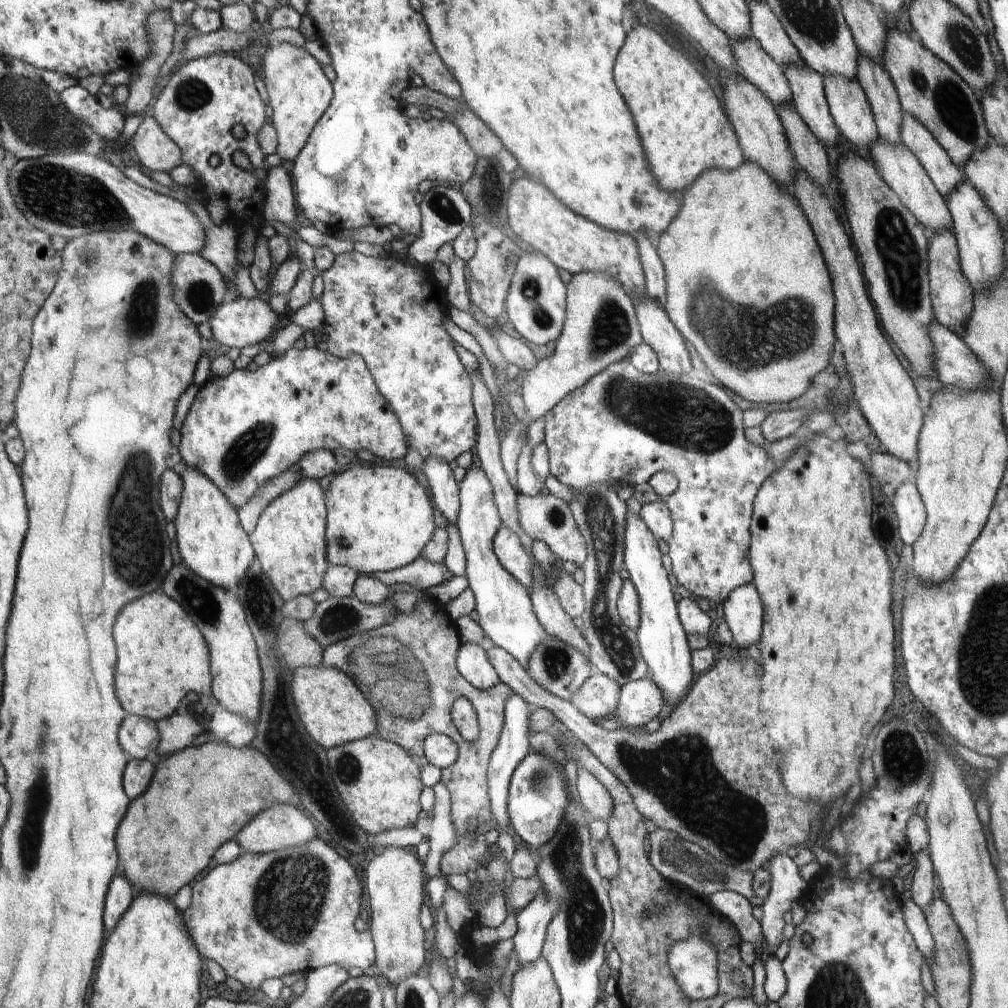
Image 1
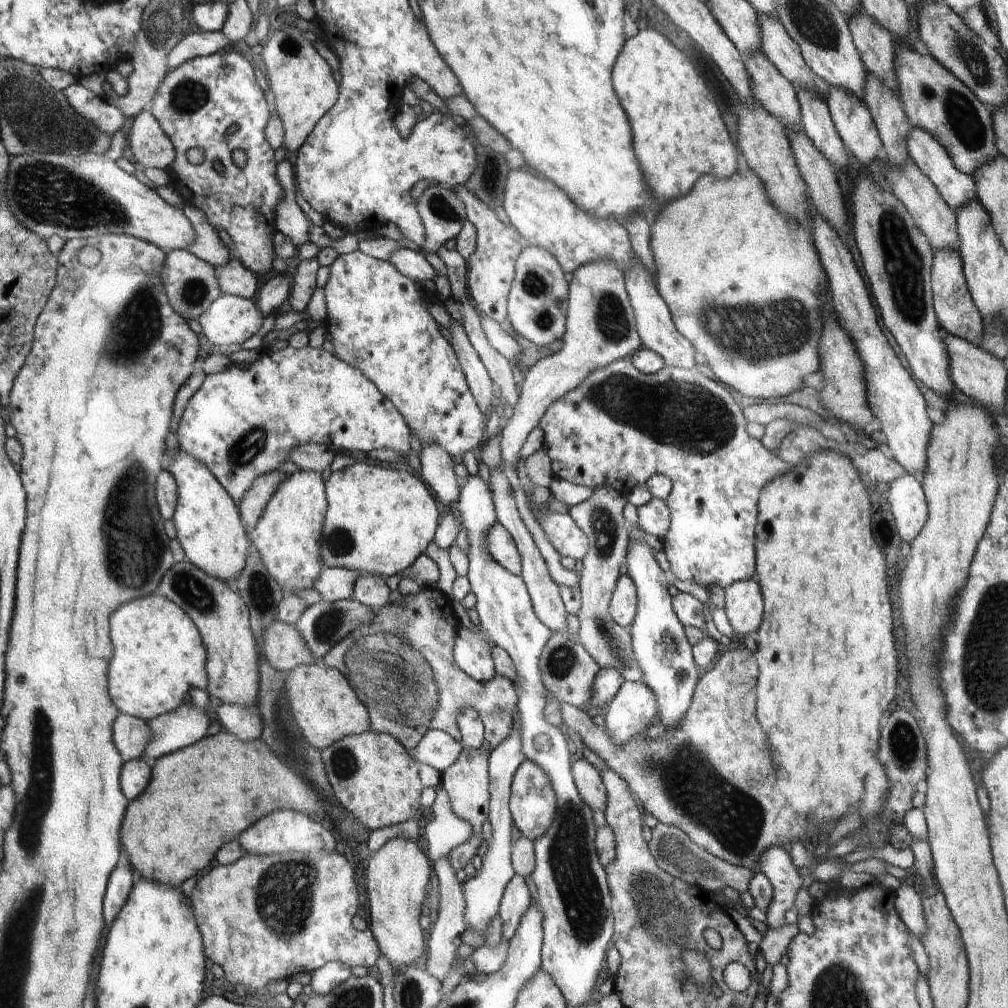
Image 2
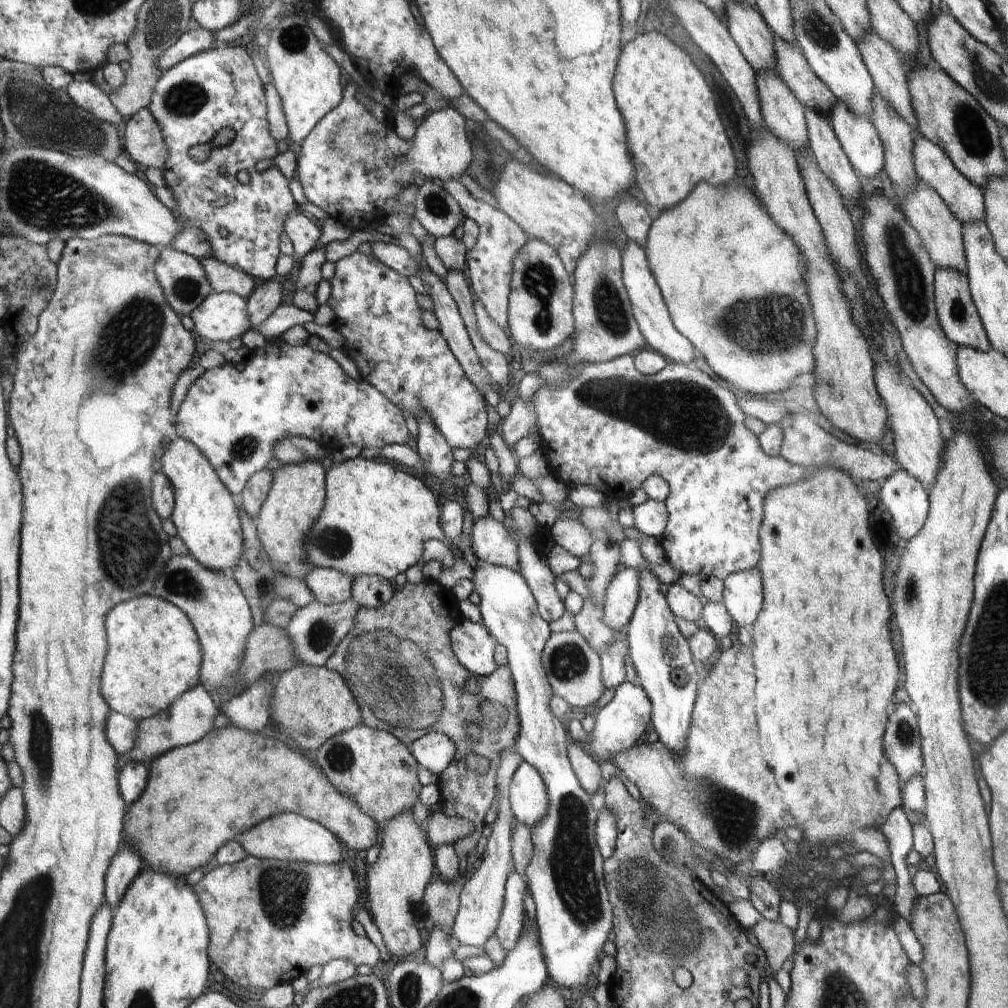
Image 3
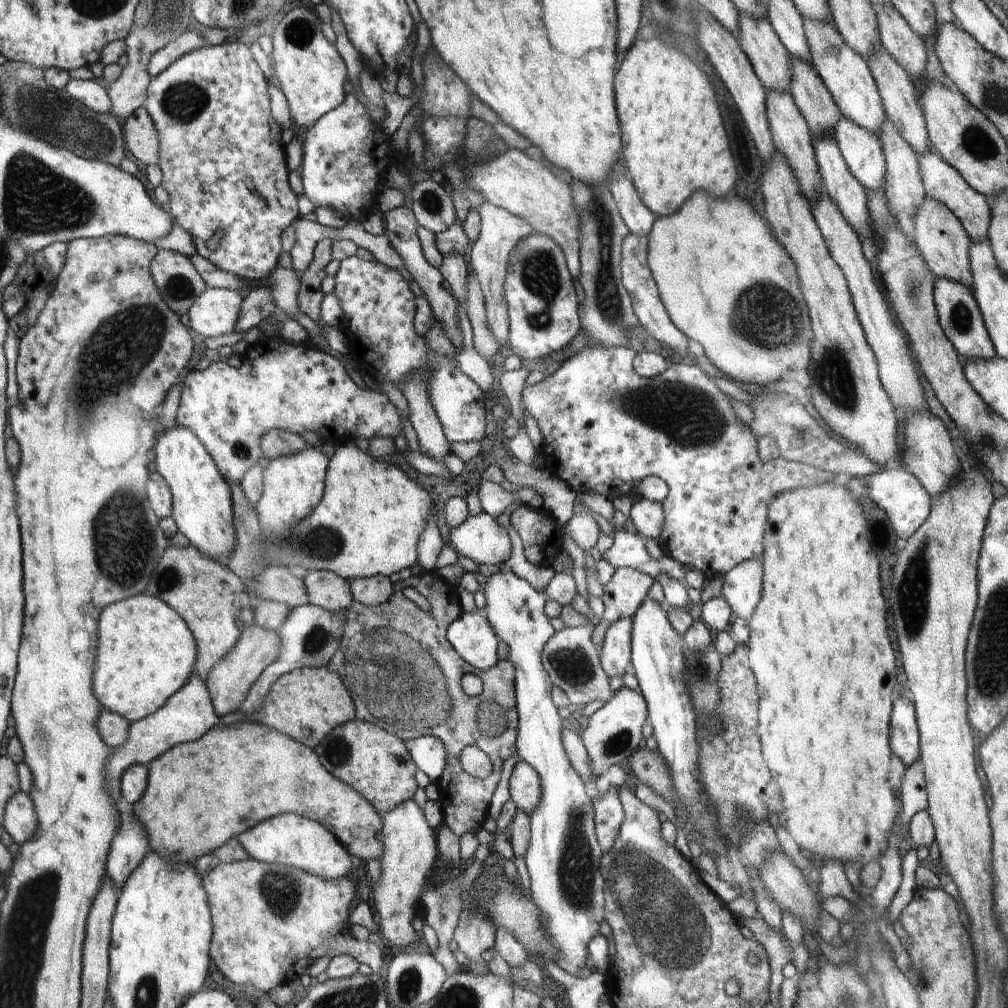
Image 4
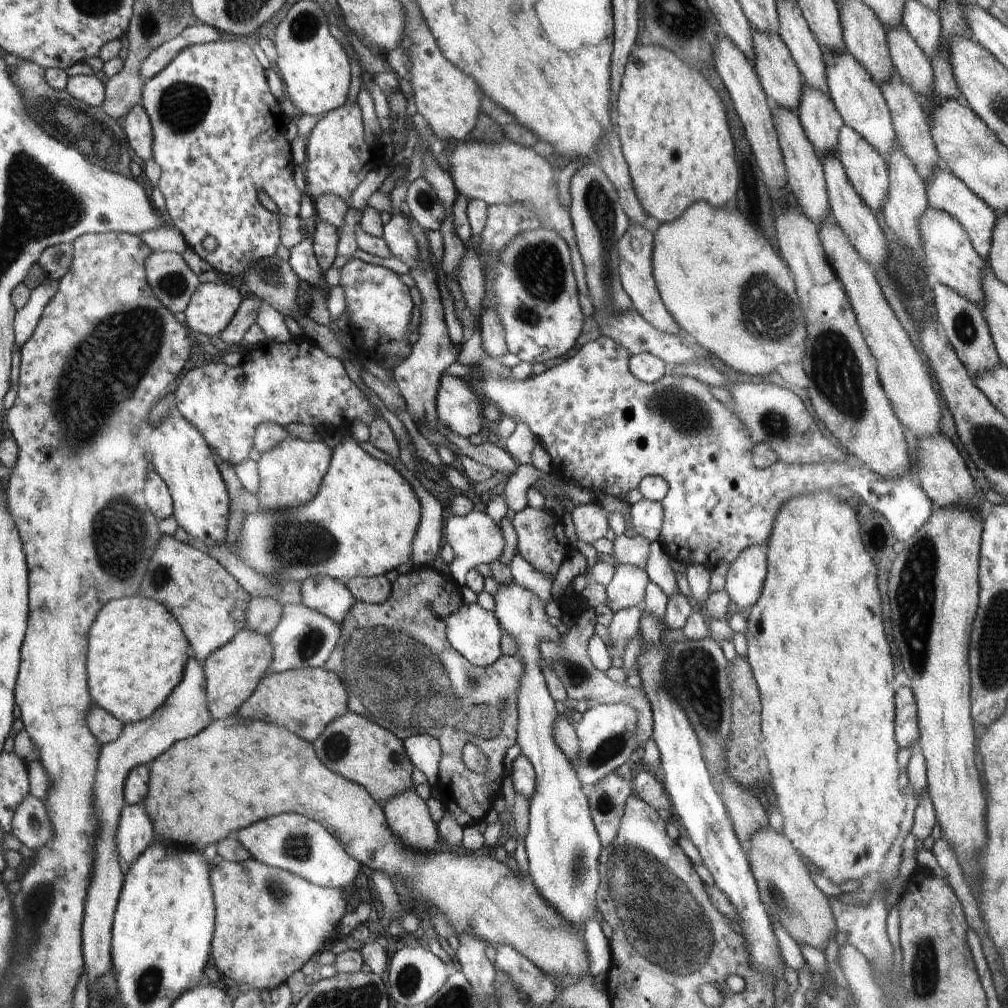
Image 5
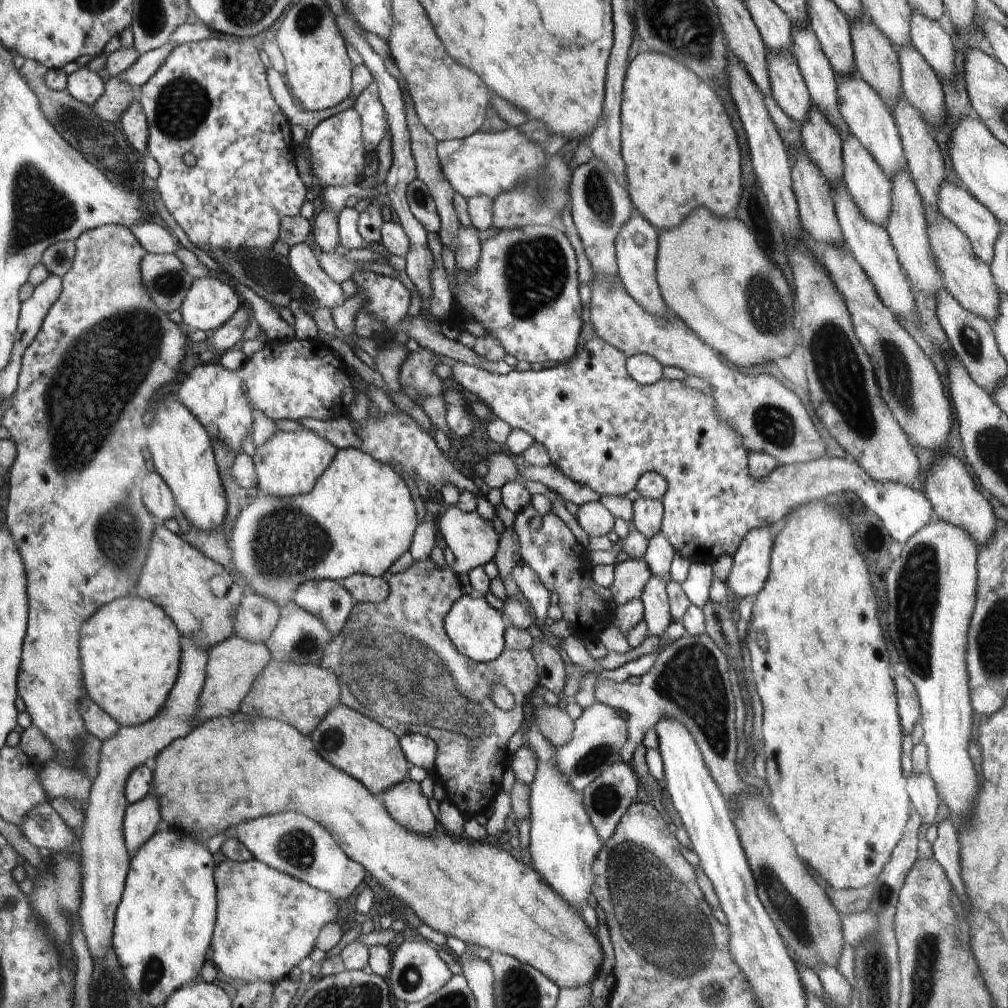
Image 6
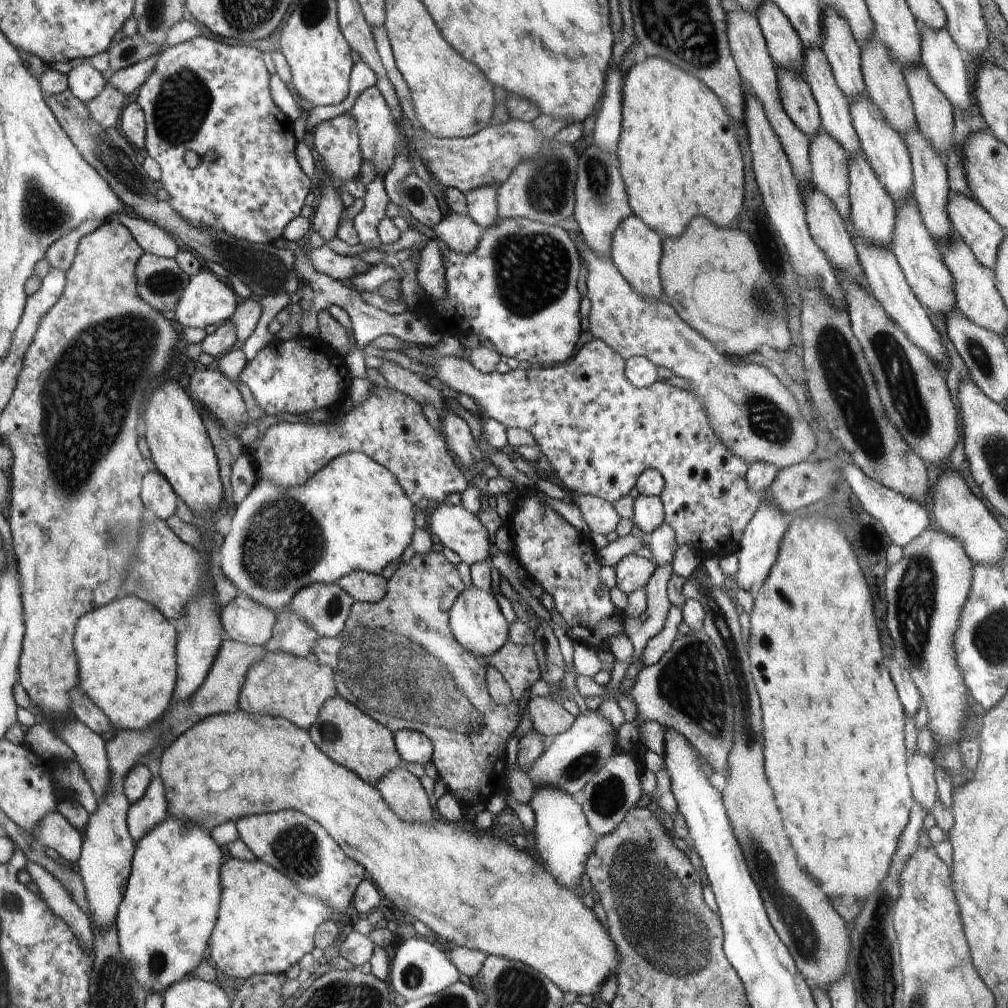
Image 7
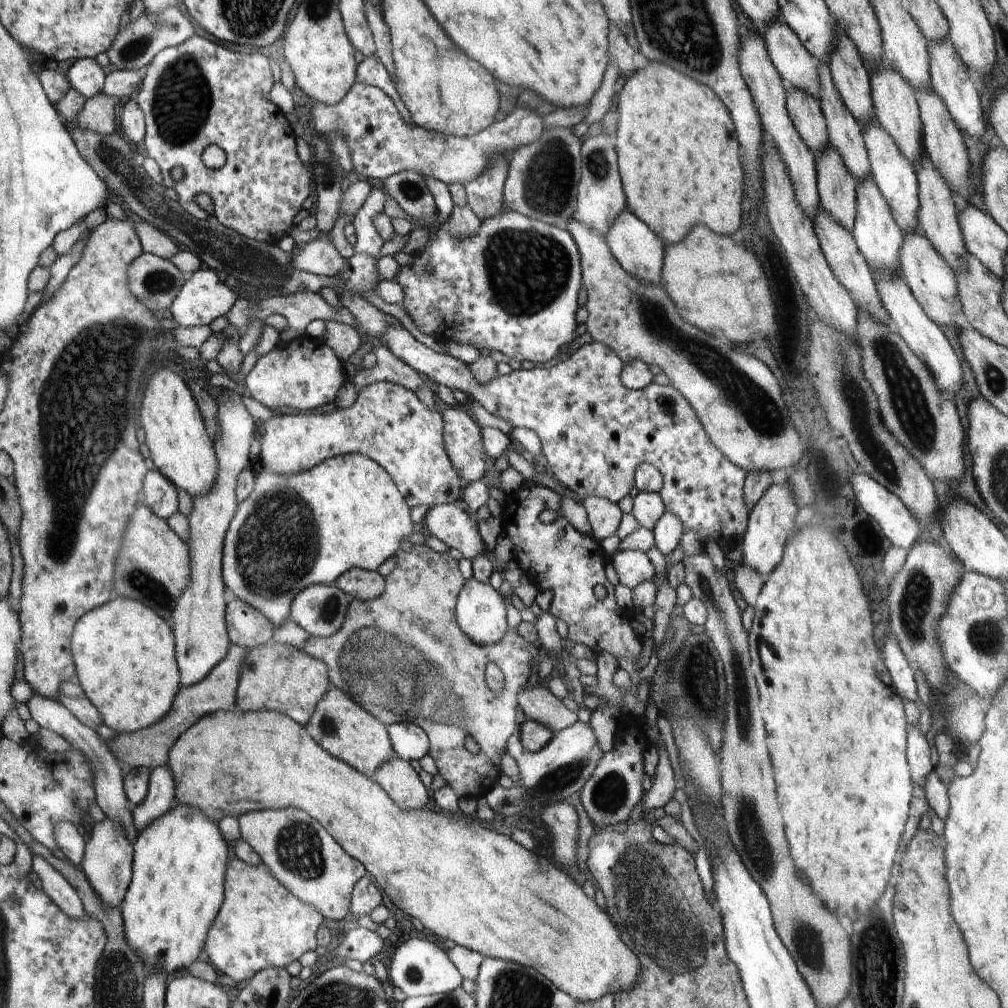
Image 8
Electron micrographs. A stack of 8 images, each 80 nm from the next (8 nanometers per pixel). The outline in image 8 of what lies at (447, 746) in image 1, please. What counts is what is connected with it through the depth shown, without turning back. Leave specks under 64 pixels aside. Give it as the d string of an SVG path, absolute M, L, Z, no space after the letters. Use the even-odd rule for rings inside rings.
M410 722L385 725L393 741L395 754L404 760L420 760L429 754L429 736L425 730Z

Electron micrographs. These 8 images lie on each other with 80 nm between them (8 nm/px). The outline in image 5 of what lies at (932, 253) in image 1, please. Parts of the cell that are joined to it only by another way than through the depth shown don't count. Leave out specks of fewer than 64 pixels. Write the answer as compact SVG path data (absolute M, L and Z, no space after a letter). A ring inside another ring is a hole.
M937 281L934 282L932 297L934 316L956 349L957 356L966 364L974 381L978 373L1002 365L982 308L958 291Z

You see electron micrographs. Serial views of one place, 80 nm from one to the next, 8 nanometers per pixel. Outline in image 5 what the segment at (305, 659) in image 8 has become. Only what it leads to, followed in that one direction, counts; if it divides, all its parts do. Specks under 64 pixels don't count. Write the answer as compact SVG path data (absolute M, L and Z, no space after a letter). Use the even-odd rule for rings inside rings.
M324 667L301 668L266 675L256 690L242 703L238 714L242 718L266 720L314 742L329 724L349 711L349 697L337 673Z

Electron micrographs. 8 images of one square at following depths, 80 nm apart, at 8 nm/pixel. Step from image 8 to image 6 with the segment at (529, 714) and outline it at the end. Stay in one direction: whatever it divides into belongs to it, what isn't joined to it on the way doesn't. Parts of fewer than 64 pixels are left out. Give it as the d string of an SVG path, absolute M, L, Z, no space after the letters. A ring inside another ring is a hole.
M546 704L537 709L537 721L541 732L557 748L560 749L571 742L573 737L573 720L560 707Z

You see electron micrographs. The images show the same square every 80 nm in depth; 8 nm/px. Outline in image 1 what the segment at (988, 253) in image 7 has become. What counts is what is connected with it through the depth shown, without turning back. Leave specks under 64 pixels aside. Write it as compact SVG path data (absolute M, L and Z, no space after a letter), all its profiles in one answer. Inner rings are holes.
M903 112L904 120L900 126L900 140L917 156L925 171L929 173L933 184L943 197L949 195L965 178L962 168L956 166L932 133L912 118L912 114Z

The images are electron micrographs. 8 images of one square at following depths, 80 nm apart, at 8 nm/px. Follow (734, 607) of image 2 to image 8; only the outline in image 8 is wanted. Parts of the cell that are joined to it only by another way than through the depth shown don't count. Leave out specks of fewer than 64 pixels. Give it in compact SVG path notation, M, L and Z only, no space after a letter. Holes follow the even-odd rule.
M773 484L758 499L758 502L751 508L749 512L748 528L742 536L741 551L743 552L743 562L746 566L752 567L759 574L760 580L765 583L770 574L780 560L787 546L790 534L794 532L794 524L792 524L792 516L796 514L798 506L793 500L792 489L787 484Z

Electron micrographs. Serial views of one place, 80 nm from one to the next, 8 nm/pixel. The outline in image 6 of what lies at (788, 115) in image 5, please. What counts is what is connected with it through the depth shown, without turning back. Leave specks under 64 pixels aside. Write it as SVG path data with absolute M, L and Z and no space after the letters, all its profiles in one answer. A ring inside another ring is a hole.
M804 143L802 147L792 149L791 152L789 145L786 145L786 148L790 154L794 192L800 208L801 224L804 226L806 234L808 237L812 237L817 244L844 245L844 234L841 232L841 226L837 219L831 184L827 181L821 168L810 160L804 150Z

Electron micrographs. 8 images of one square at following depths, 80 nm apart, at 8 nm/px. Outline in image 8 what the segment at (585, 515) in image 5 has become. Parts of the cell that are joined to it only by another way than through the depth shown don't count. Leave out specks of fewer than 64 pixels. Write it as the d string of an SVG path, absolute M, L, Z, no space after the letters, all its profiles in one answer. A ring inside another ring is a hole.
M594 495L582 498L580 503L586 509L593 535L598 540L616 534L623 514L616 503Z

